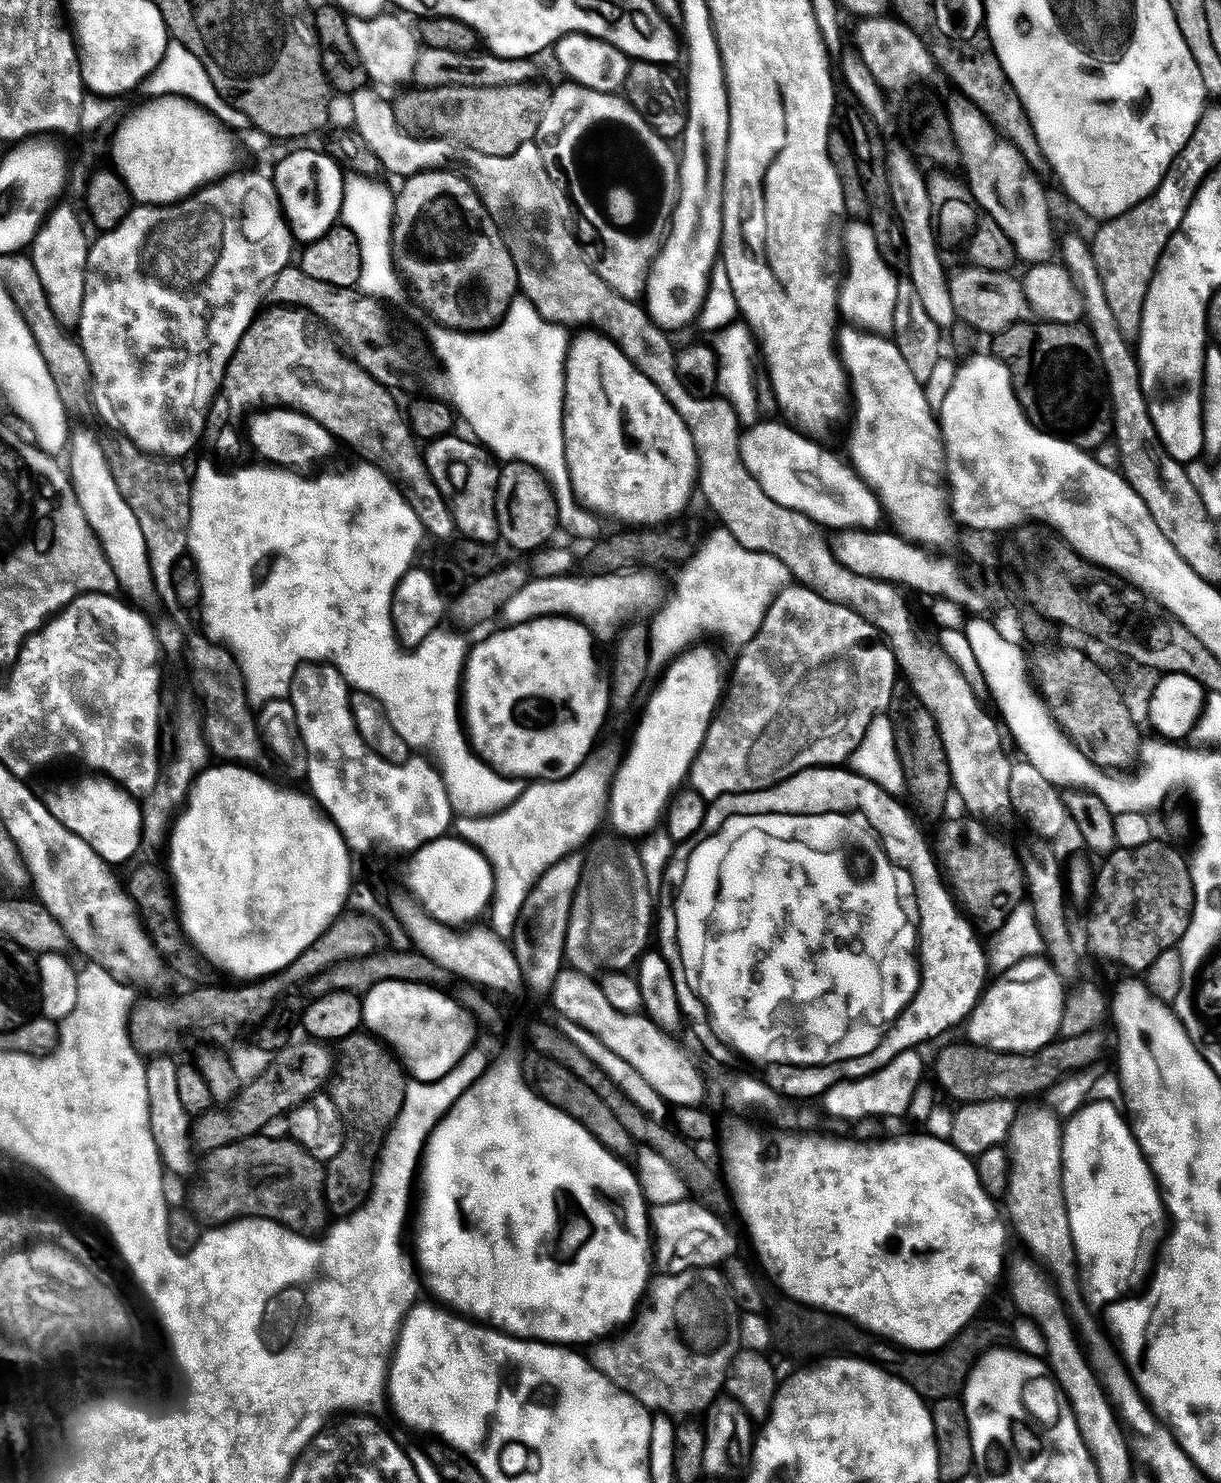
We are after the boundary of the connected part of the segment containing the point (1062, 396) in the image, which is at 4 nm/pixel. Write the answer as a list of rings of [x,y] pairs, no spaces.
[[[1029,322],[1015,324],[995,337],[994,355],[1010,370],[1012,389],[1020,399],[1022,410],[1028,421],[1042,432],[1049,432],[1060,440],[1076,442],[1085,450],[1097,450],[1109,443],[1114,432],[1112,410],[1106,391],[1106,377],[1102,371],[1098,340],[1080,324],[1050,324],[1047,322]]]

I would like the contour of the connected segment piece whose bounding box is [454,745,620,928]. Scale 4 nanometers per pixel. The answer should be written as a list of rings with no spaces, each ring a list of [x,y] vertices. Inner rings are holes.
[[[601,745],[573,776],[565,780],[533,783],[504,812],[480,819],[460,818],[455,821],[455,835],[467,840],[473,848],[480,849],[496,876],[490,924],[508,928],[508,924],[512,924],[512,916],[518,916],[516,908],[512,908],[512,888],[531,895],[528,884],[535,887],[540,880],[536,872],[544,876],[560,860],[583,849],[583,844],[601,831],[600,823],[605,823],[610,791],[619,771],[619,756],[614,747]]]

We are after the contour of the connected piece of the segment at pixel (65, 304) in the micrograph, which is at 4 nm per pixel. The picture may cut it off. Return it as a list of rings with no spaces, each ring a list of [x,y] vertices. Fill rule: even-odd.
[[[53,207],[44,221],[44,227],[37,232],[36,239],[30,245],[30,257],[54,317],[58,320],[76,320],[80,317],[84,301],[90,239],[84,233],[82,216],[80,221],[74,209],[60,207]]]

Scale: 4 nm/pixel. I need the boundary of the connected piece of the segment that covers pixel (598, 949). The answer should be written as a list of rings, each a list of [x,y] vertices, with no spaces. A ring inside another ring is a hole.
[[[601,835],[600,846],[585,863],[582,880],[572,904],[569,928],[567,930],[565,961],[573,971],[591,972],[599,962],[606,962],[613,971],[627,971],[636,960],[641,959],[649,949],[652,914],[654,912],[653,891],[647,885],[647,878],[641,858],[641,851],[627,839]]]

